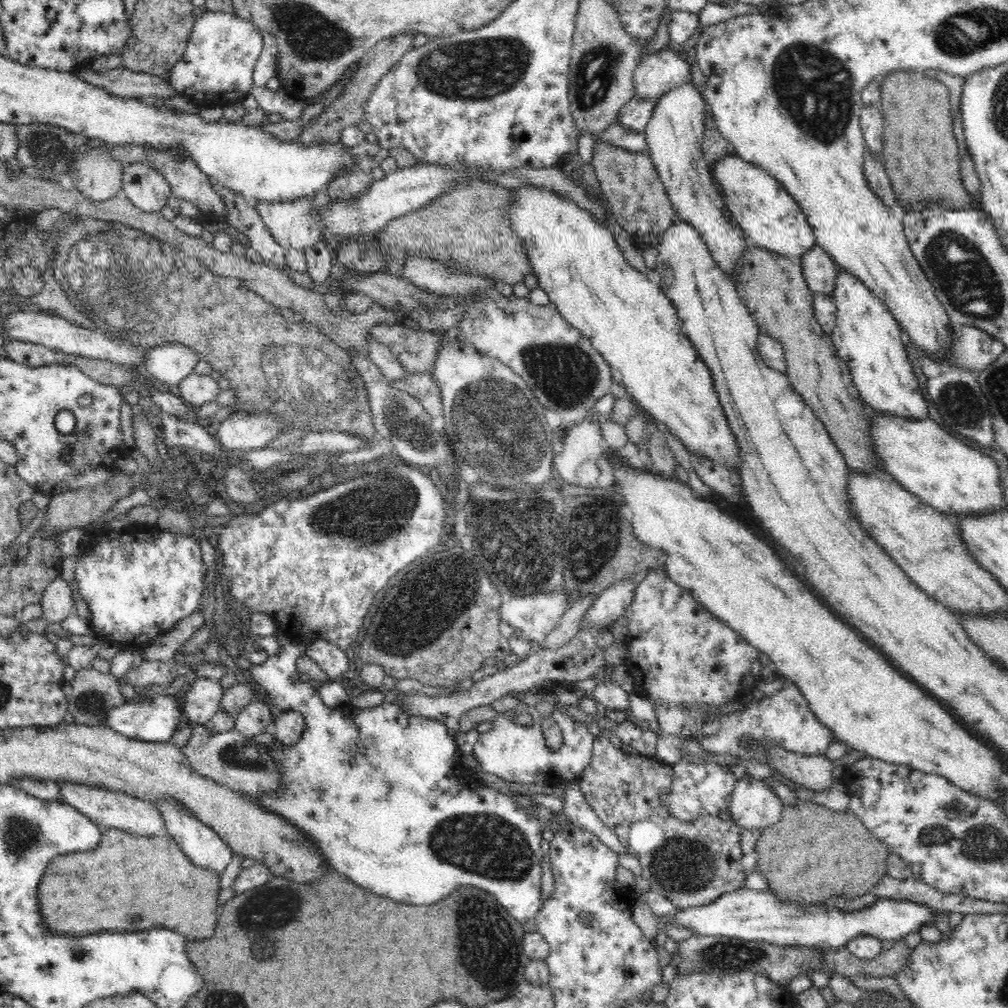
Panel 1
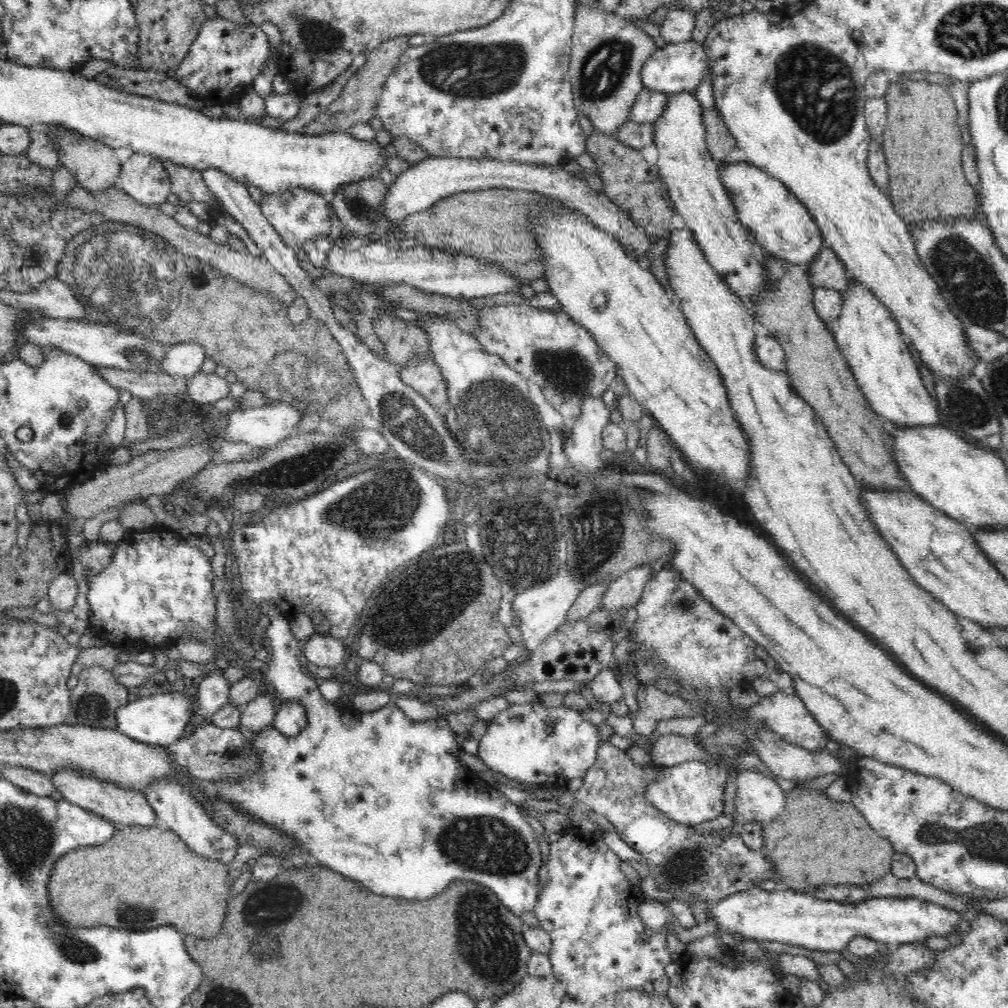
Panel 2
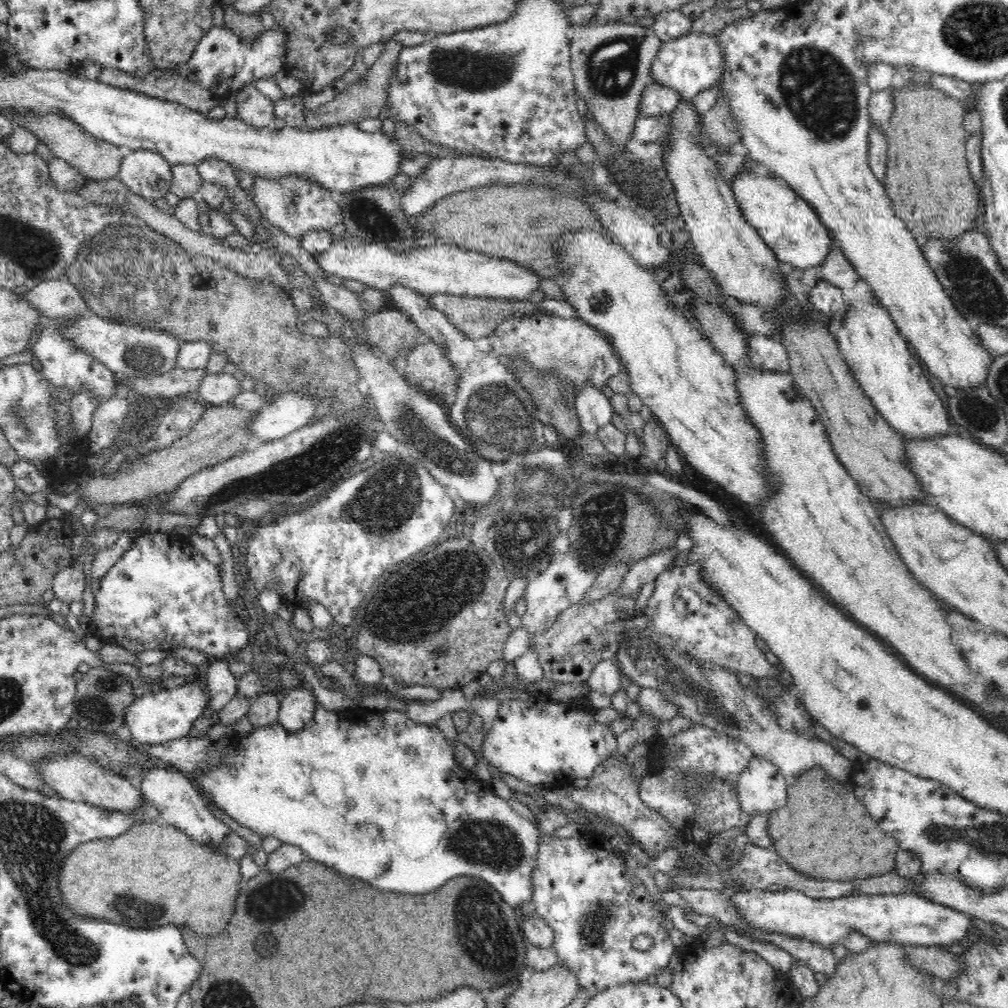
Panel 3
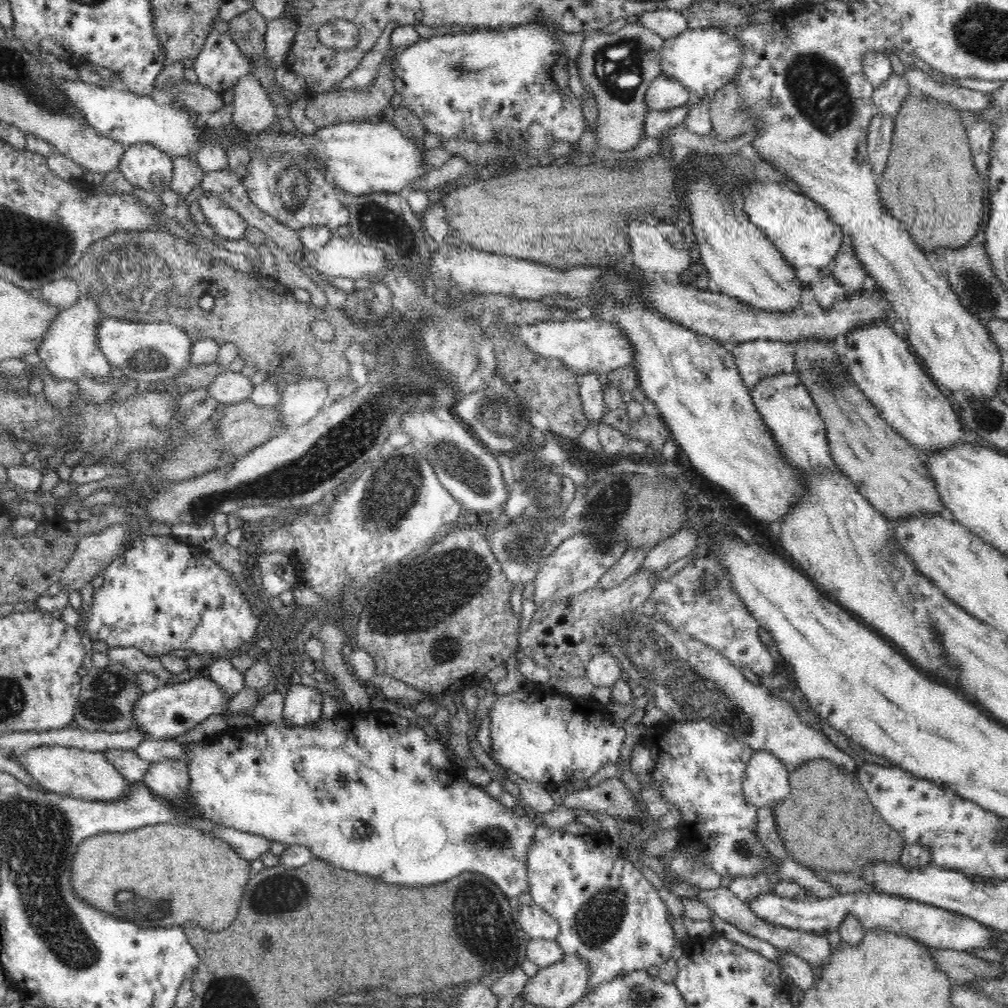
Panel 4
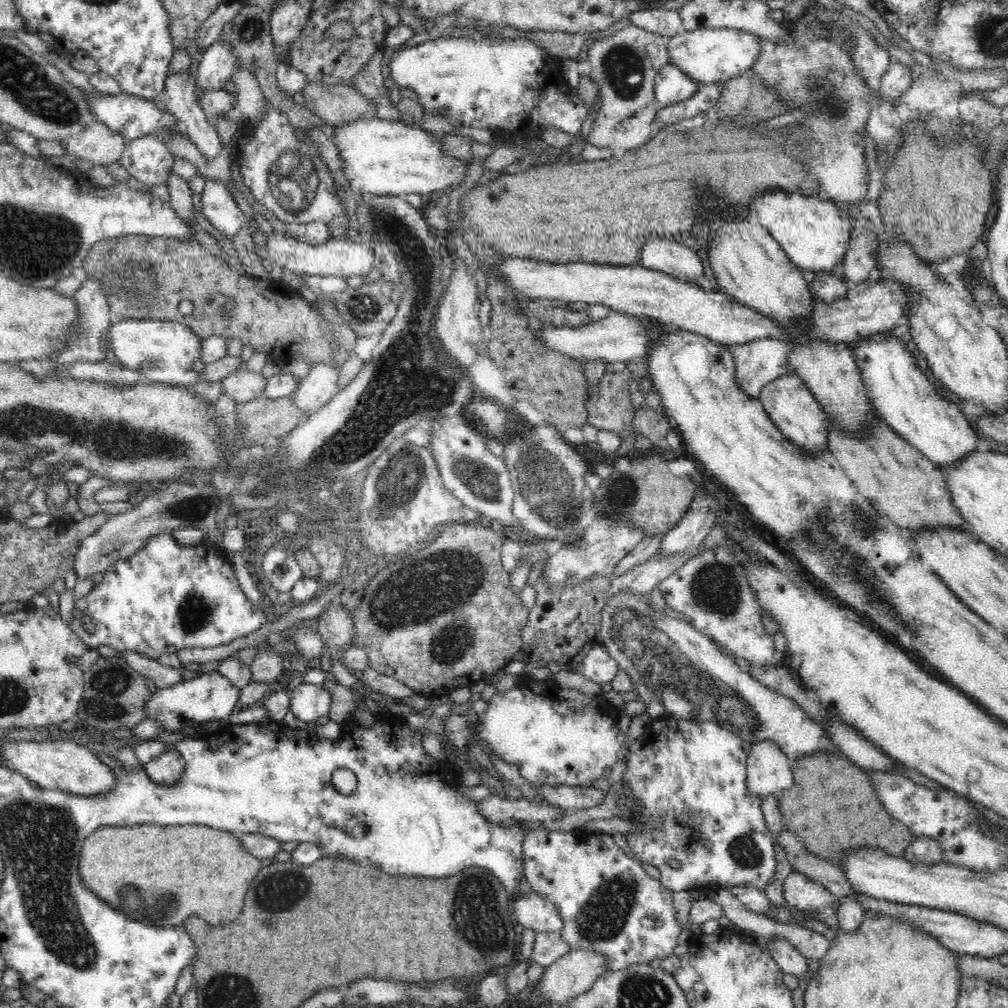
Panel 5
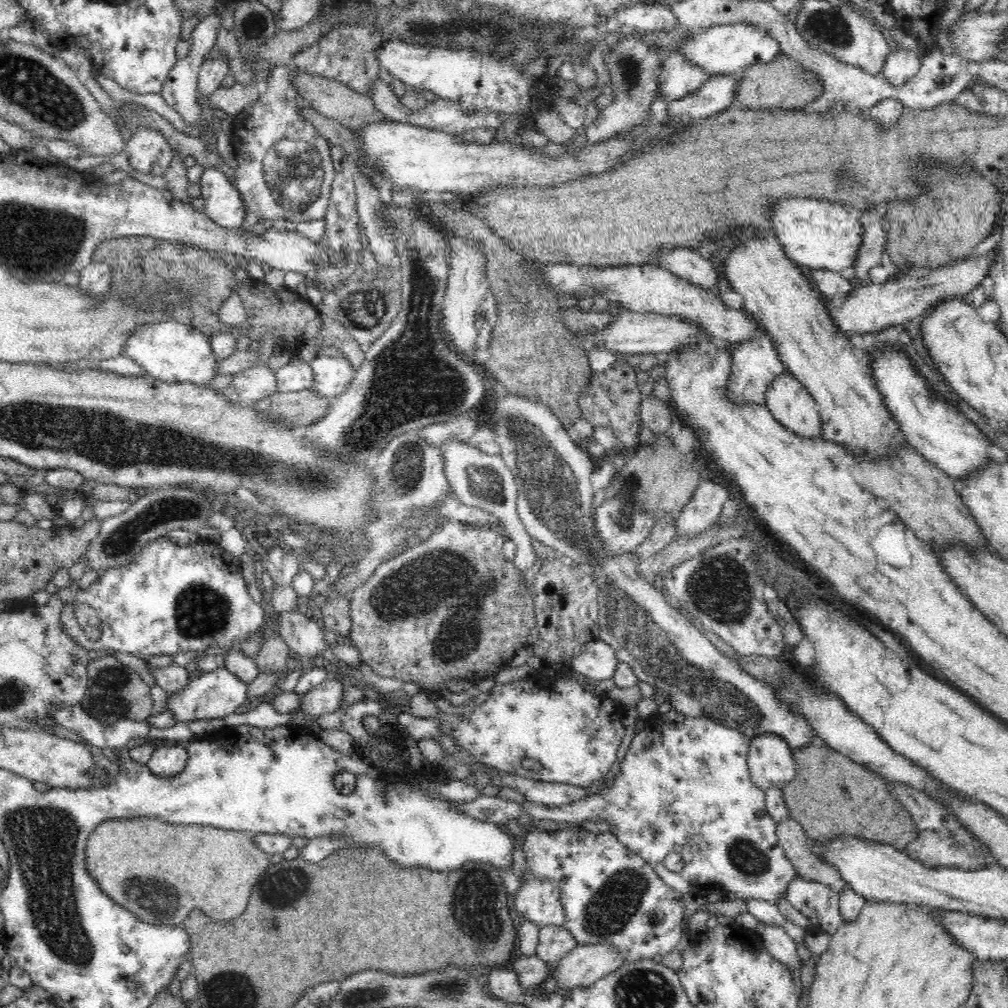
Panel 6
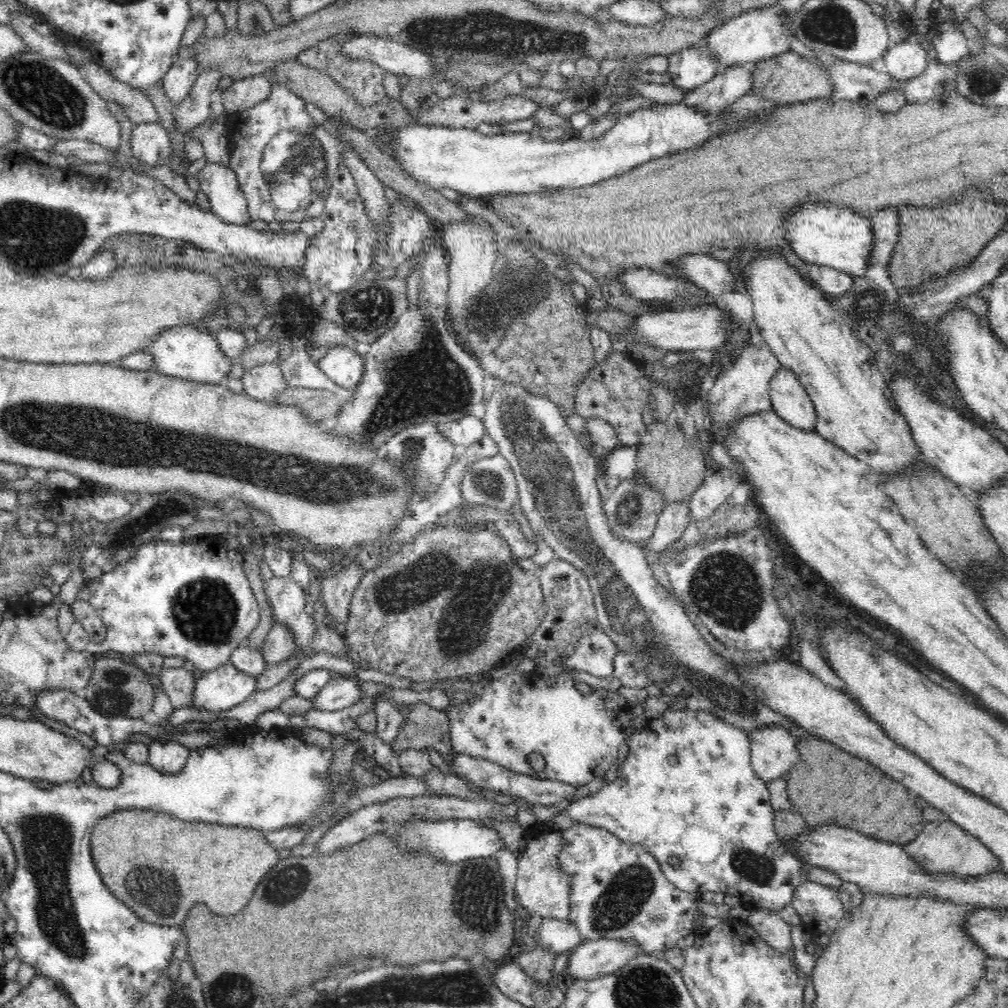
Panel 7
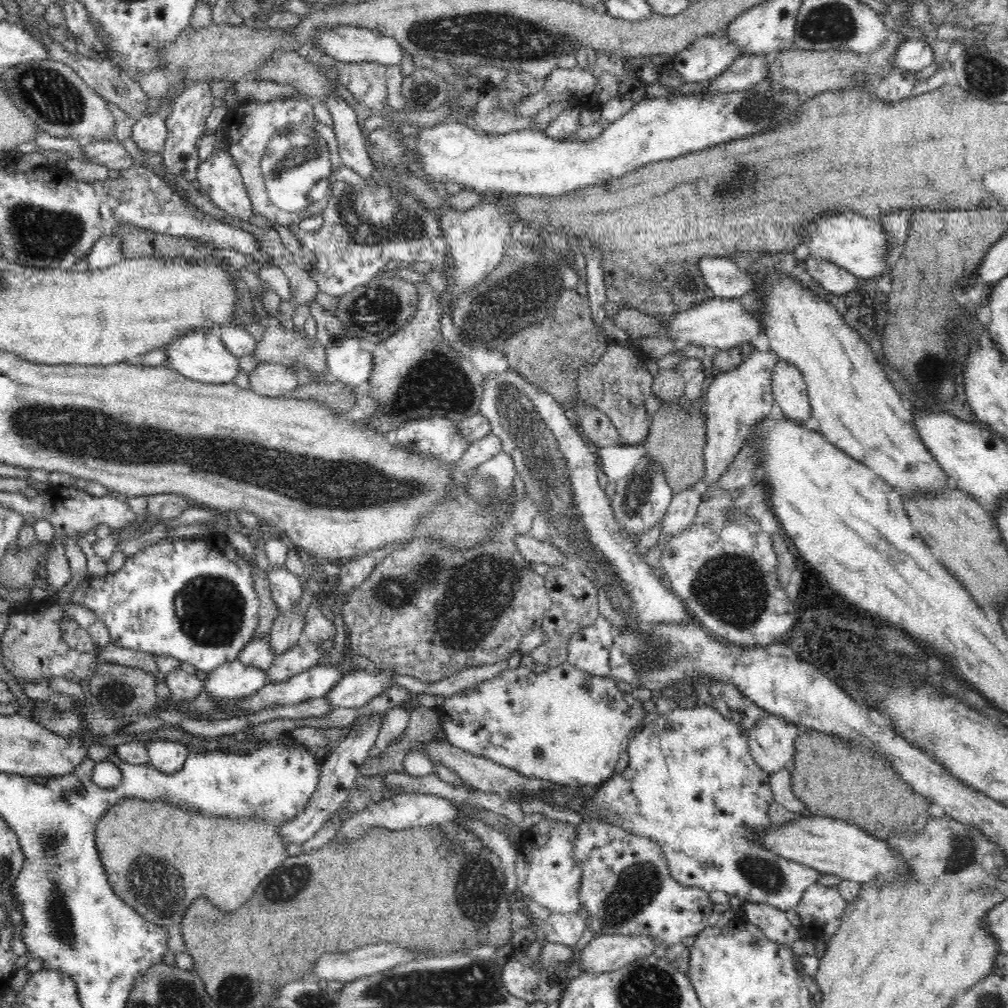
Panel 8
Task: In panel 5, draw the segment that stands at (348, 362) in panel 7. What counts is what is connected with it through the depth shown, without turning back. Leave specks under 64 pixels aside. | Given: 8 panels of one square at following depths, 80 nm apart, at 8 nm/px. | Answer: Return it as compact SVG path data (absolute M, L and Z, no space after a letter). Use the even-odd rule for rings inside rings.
M325 362L312 367L291 394L295 406L305 414L310 414L330 402L330 399L342 390L336 385L340 367L326 366Z

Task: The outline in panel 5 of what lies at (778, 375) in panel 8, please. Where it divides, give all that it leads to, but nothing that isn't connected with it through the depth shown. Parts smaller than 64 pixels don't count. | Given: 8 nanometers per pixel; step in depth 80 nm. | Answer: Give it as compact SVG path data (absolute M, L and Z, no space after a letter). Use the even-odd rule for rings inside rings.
M796 373L782 375L763 386L757 400L761 401L770 420L784 435L784 439L795 444L799 450L803 450L807 454L820 454L824 448L827 448L826 415L821 410L818 399Z

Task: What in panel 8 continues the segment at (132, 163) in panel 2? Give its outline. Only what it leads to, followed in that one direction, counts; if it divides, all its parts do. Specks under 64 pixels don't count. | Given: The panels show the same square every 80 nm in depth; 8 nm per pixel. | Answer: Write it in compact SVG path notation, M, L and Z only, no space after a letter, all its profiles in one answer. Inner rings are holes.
M158 112L138 118L133 125L131 138L142 153L163 156L166 136L166 119Z

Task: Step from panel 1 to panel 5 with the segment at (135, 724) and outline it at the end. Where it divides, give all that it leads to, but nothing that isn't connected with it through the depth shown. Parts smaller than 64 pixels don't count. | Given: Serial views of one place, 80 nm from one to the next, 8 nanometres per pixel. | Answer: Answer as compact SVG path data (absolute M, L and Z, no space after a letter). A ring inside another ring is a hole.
M211 672L200 674L192 680L185 680L163 689L156 689L146 702L146 718L153 718L161 724L163 732L177 732L194 724L227 719L238 710L240 688L232 686L228 678Z

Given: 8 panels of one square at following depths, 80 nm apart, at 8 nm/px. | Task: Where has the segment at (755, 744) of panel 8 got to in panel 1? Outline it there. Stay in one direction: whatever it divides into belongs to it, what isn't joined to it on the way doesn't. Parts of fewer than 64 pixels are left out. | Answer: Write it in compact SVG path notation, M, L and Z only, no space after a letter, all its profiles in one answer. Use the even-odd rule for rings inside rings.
M746 774L737 780L729 807L731 819L740 828L764 830L780 822L784 805L764 780Z

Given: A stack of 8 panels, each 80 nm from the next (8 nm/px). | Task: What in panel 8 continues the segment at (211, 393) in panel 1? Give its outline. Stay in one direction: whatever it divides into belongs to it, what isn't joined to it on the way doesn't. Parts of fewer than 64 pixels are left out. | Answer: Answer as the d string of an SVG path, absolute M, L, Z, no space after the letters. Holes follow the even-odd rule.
M262 363L249 372L250 389L256 394L272 397L290 396L299 382L288 366L280 363Z

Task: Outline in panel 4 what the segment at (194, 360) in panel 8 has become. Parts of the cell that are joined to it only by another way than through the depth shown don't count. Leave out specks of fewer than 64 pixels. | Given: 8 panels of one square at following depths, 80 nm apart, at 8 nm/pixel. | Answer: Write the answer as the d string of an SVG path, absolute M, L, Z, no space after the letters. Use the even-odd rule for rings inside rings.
M104 317L97 322L95 331L98 346L111 366L119 368L129 378L140 380L143 385L175 377L191 366L190 347L193 341L179 326L170 322L126 322L124 319Z

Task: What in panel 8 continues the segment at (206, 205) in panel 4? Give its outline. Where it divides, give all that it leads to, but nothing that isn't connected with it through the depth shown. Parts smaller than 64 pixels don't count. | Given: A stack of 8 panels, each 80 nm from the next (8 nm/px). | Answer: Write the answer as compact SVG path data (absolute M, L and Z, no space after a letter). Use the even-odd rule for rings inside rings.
M228 151L214 152L200 164L197 181L208 192L210 201L230 218L246 221L253 215L252 202L246 191L242 174Z

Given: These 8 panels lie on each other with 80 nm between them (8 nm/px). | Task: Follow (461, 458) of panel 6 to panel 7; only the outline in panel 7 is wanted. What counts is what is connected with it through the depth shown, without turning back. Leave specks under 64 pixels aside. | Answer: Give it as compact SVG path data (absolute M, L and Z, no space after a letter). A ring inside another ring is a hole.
M500 453L474 461L459 487L466 504L486 505L501 513L510 513L519 500L515 474Z

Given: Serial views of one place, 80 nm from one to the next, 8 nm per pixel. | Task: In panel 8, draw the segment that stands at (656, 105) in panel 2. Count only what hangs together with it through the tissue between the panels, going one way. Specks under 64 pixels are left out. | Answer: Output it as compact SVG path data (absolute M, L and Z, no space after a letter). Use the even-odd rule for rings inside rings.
M706 35L676 53L672 58L672 67L686 84L706 82L722 74L740 56L737 46L729 42L727 36Z

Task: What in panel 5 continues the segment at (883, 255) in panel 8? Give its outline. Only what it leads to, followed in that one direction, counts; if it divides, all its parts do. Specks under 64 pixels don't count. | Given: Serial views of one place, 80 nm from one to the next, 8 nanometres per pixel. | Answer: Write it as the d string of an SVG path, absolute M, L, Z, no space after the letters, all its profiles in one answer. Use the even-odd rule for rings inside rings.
M766 192L750 204L751 219L764 226L801 270L837 272L854 230L852 218L830 201L796 192Z

